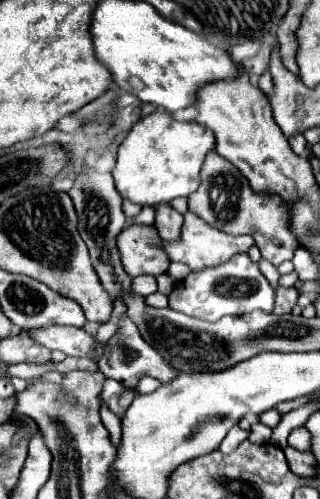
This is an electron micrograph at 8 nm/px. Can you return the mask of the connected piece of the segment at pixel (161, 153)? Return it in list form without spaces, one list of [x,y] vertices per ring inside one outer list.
[[[155,111],[137,121],[119,145],[117,165],[113,169],[115,187],[123,199],[141,207],[169,203],[175,197],[189,197],[199,187],[201,165],[213,145],[215,137],[207,127],[193,121],[175,121],[169,113]]]

